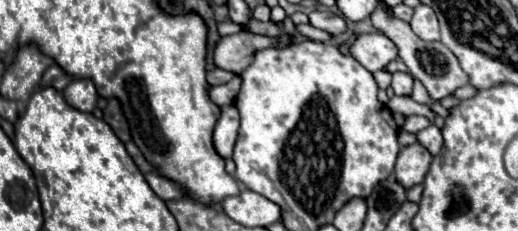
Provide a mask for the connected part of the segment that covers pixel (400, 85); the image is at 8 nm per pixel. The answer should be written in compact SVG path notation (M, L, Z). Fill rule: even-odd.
M396 72L392 74L392 90L396 96L410 96L412 92L412 82L414 78L408 72Z

